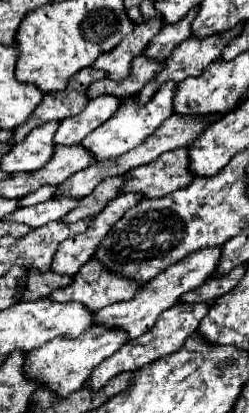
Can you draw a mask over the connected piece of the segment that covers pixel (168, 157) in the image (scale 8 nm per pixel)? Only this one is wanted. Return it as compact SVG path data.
M174 149L162 153L150 165L136 167L124 175L122 193L140 193L142 199L164 197L176 189L184 189L192 183L188 171L188 149Z

